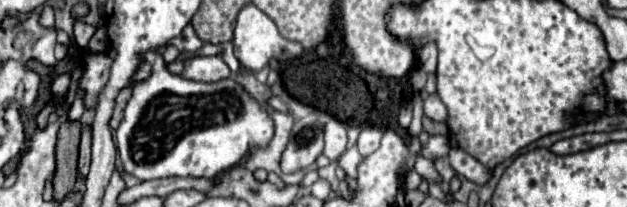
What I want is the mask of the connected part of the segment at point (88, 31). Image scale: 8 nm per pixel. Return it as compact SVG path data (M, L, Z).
M76 22L76 26L74 26L76 44L78 44L80 48L86 48L86 44L88 44L88 40L92 38L94 32L96 32L94 26L88 26L88 24L84 24L84 22Z

